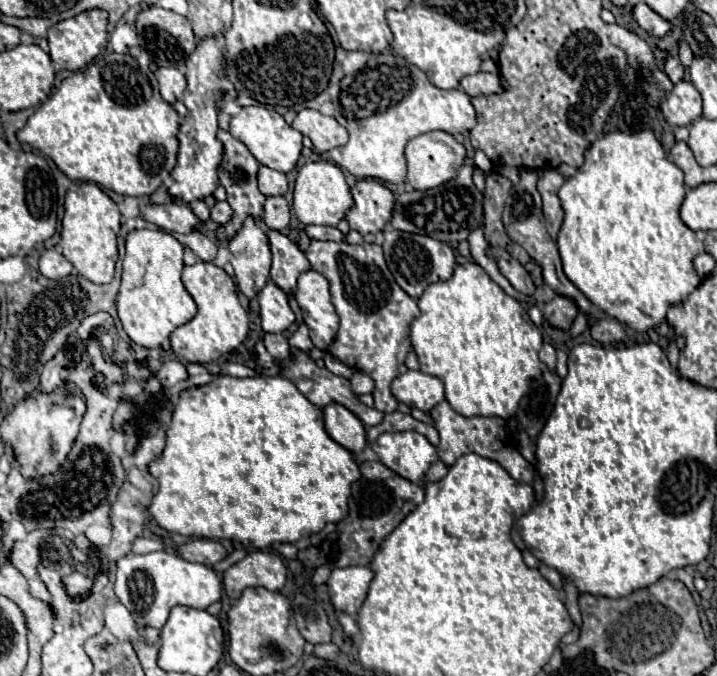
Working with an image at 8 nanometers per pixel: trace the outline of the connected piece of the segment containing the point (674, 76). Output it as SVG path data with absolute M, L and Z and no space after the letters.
M670 56L670 58L666 60L666 64L664 64L664 72L670 76L670 80L672 80L674 84L676 84L678 80L682 80L682 78L684 78L684 66L682 66L680 58Z

